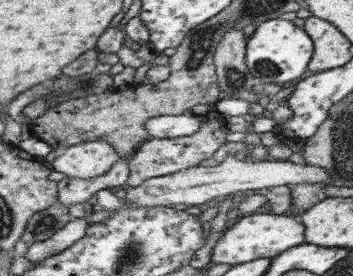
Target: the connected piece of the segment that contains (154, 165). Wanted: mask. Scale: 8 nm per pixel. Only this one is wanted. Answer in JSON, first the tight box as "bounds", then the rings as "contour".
{"bounds":[127,111,227,187],"contour":[[[208,111],[207,114],[197,116],[203,121],[203,126],[199,132],[193,136],[183,136],[183,138],[154,138],[150,141],[145,141],[135,156],[130,161],[131,174],[128,179],[127,187],[139,187],[143,182],[149,181],[151,178],[163,177],[179,173],[182,170],[199,166],[199,162],[207,160],[225,145],[227,142],[227,132],[225,128],[225,119],[217,112]]]}

